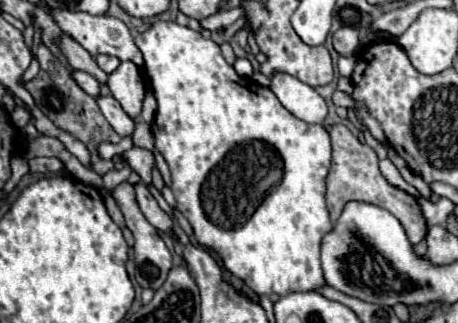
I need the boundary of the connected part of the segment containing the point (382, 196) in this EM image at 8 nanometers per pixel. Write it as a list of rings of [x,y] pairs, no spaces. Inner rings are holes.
[[[334,124],[334,126],[330,126],[328,132],[330,132],[330,140],[332,140],[332,166],[330,166],[330,172],[326,178],[326,206],[328,206],[330,220],[336,220],[340,216],[344,204],[350,200],[370,202],[370,204],[382,206],[388,212],[392,212],[402,222],[410,242],[418,244],[426,236],[426,230],[428,230],[418,202],[410,194],[406,194],[386,182],[386,178],[378,170],[378,158],[376,158],[374,150],[368,144],[362,144],[344,124]]]

